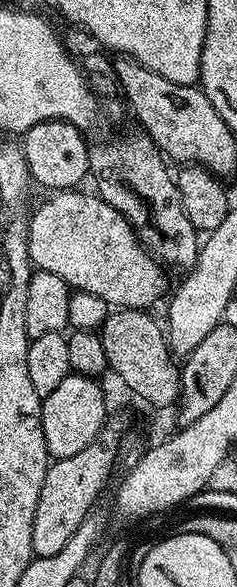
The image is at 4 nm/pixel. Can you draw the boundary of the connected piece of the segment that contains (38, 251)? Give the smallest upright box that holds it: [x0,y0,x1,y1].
[27,188,168,310]

